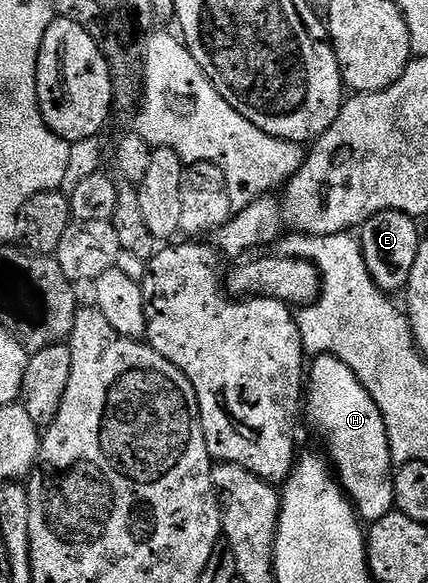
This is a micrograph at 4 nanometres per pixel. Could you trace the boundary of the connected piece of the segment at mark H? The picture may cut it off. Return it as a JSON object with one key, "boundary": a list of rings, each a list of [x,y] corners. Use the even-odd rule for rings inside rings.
{"boundary":[[[322,353],[311,358],[310,368],[306,373],[306,417],[307,413],[328,448],[327,456],[330,458],[331,468],[338,474],[344,492],[348,494],[361,518],[371,523],[393,512],[396,504],[396,482],[384,416],[368,388],[341,357],[336,357],[333,353]]]}

